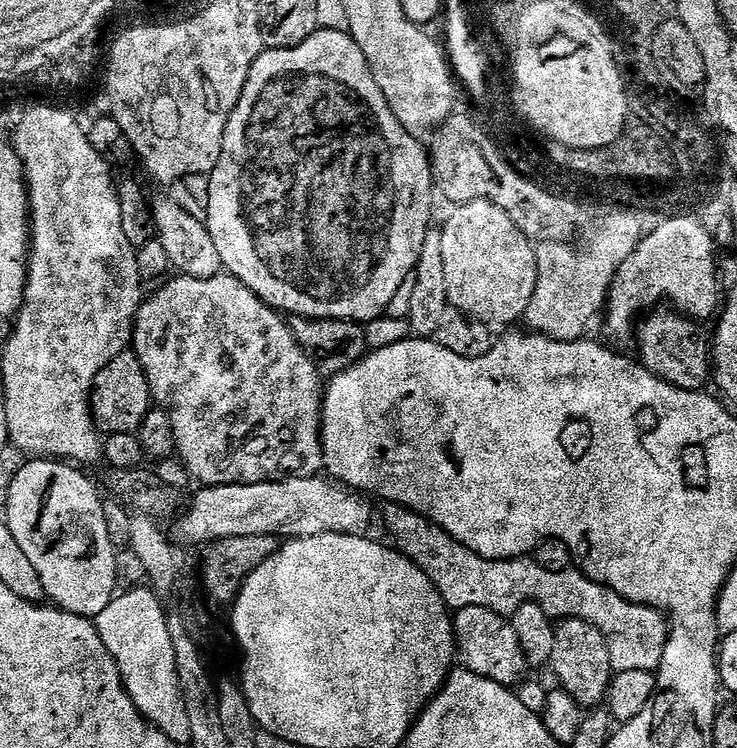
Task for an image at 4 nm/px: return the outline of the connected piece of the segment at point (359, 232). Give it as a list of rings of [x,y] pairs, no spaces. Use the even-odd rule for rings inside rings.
[[[325,28],[313,32],[312,35],[307,36],[301,44],[272,46],[261,52],[260,55],[257,56],[256,61],[250,66],[247,78],[244,79],[244,89],[238,98],[238,102],[234,106],[234,110],[230,114],[228,125],[224,127],[224,137],[220,143],[220,155],[217,156],[216,163],[212,165],[210,175],[208,176],[208,195],[206,197],[208,216],[206,215],[206,223],[210,238],[214,238],[214,246],[218,246],[221,265],[223,265],[231,275],[239,278],[239,280],[241,280],[254,295],[260,297],[265,304],[269,304],[271,308],[275,308],[281,313],[291,314],[292,316],[308,316],[311,320],[355,320],[357,322],[371,322],[377,319],[377,317],[381,315],[380,308],[387,309],[395,296],[405,287],[409,277],[413,275],[418,263],[416,251],[424,244],[424,235],[428,232],[428,219],[432,216],[432,196],[434,197],[432,165],[425,145],[423,148],[416,140],[419,139],[417,139],[413,133],[407,132],[402,126],[402,122],[398,122],[398,118],[390,110],[390,106],[386,102],[386,98],[382,94],[382,90],[378,86],[378,82],[366,62],[362,50],[353,42],[347,31],[336,31],[334,29]]]

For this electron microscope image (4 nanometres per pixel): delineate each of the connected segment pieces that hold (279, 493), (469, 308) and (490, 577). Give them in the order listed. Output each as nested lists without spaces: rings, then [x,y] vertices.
[[[295,475],[257,484],[213,484],[201,487],[201,492],[189,502],[188,512],[181,514],[176,532],[182,543],[199,546],[235,536],[295,538],[327,532],[363,533],[364,527],[372,520],[372,512],[364,501],[367,499],[347,487],[320,479],[319,475]]]
[[[471,200],[470,202],[466,202],[465,204],[455,205],[455,207],[453,207],[451,210],[453,212],[449,214],[448,221],[445,222],[444,229],[442,229],[440,232],[440,252],[438,252],[438,258],[442,262],[442,274],[444,275],[444,285],[446,286],[446,294],[448,295],[448,304],[451,305],[451,307],[456,308],[457,311],[463,312],[466,317],[471,318],[473,321],[487,324],[496,330],[497,328],[504,327],[504,329],[507,329],[509,326],[512,326],[507,326],[507,324],[512,324],[515,322],[515,320],[519,321],[521,317],[523,317],[526,306],[528,305],[528,303],[530,302],[530,298],[534,294],[534,286],[536,285],[536,249],[534,247],[533,241],[529,240],[527,236],[524,236],[522,234],[522,230],[518,230],[518,226],[510,218],[510,214],[506,214],[506,210],[502,210],[498,206],[494,206],[494,202],[490,202],[489,200]]]
[[[393,503],[385,508],[388,509],[384,512],[384,520],[392,535],[391,543],[430,577],[449,609],[482,606],[508,618],[520,604],[533,602],[542,606],[550,617],[584,620],[583,572],[551,572],[532,558],[484,560],[419,512]]]

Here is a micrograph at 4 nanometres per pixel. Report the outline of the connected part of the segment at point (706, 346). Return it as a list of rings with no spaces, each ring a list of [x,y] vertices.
[[[675,310],[667,311],[653,311],[653,316],[649,320],[639,321],[634,332],[634,340],[640,343],[640,363],[660,380],[682,390],[698,392],[707,389],[707,384],[710,384],[710,344],[707,339],[703,340],[700,337],[701,325],[690,316]]]

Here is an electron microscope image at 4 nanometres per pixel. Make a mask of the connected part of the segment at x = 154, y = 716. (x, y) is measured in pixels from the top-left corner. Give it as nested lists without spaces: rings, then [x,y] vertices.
[[[151,587],[132,588],[116,594],[94,623],[106,650],[114,658],[124,689],[134,706],[149,721],[161,722],[172,716],[172,708],[180,704],[178,674],[175,673],[174,647],[167,629],[165,605]]]

